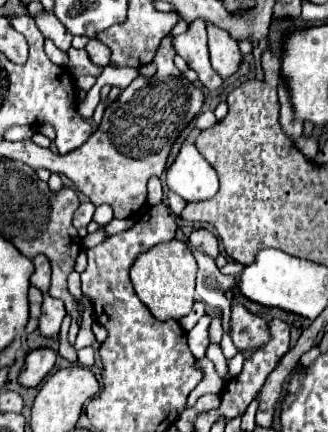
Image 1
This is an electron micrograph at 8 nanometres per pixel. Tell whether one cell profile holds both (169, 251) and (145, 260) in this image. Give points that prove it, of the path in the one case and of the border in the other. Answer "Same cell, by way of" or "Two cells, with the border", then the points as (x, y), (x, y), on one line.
Same cell, by way of (157, 255)

